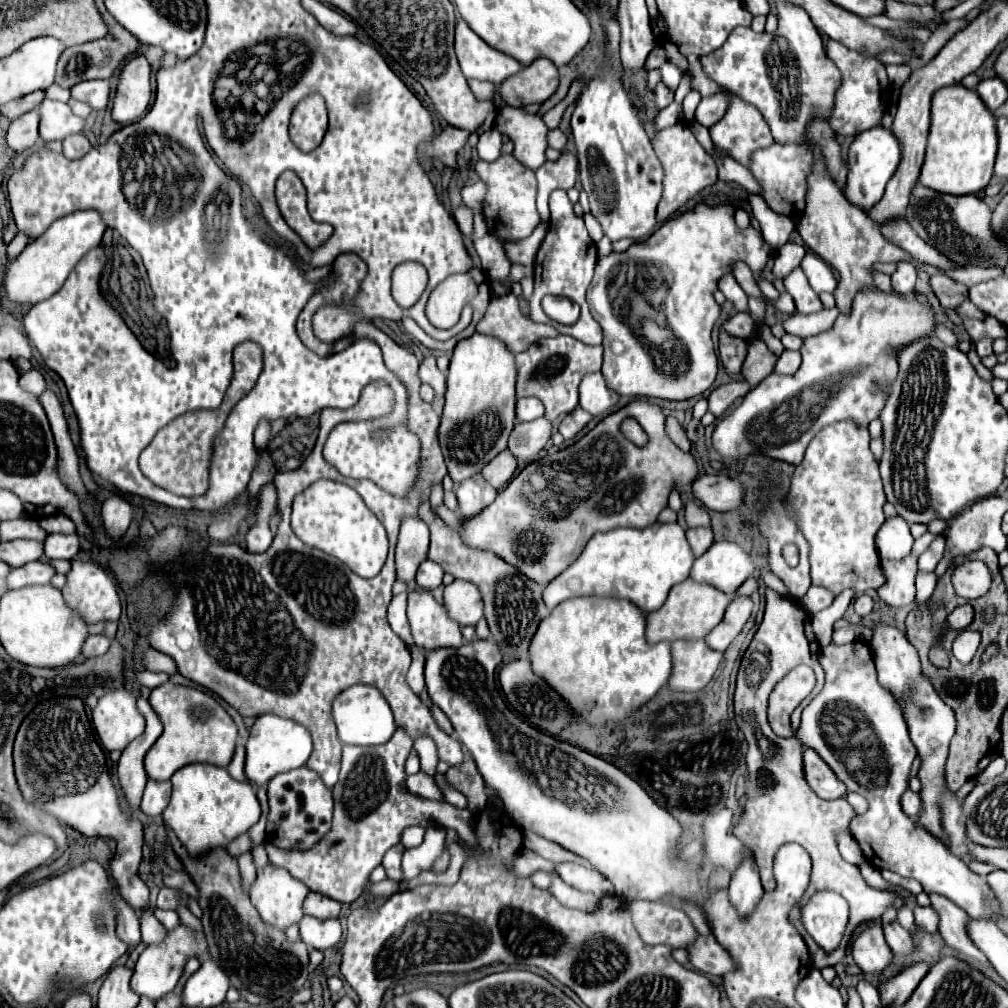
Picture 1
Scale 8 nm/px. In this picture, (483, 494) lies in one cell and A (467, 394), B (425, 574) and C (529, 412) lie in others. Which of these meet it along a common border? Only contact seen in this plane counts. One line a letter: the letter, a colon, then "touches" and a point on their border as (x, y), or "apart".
A: touches (468, 478)
B: apart
C: apart

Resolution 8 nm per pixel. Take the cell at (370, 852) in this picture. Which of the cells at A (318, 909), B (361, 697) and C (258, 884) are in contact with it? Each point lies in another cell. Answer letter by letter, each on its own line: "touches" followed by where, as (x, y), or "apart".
A: touches (327, 896)
B: touches (372, 745)
C: touches (291, 874)

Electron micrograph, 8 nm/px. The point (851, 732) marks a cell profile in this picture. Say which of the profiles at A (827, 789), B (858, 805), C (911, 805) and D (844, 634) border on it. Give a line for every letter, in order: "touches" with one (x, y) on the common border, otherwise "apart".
A: touches (826, 764)
B: touches (867, 802)
C: touches (902, 808)
D: touches (843, 643)

